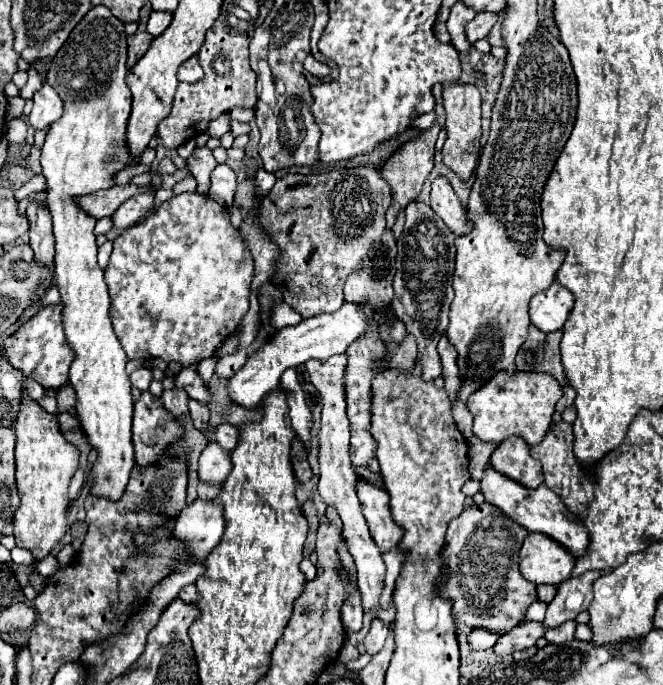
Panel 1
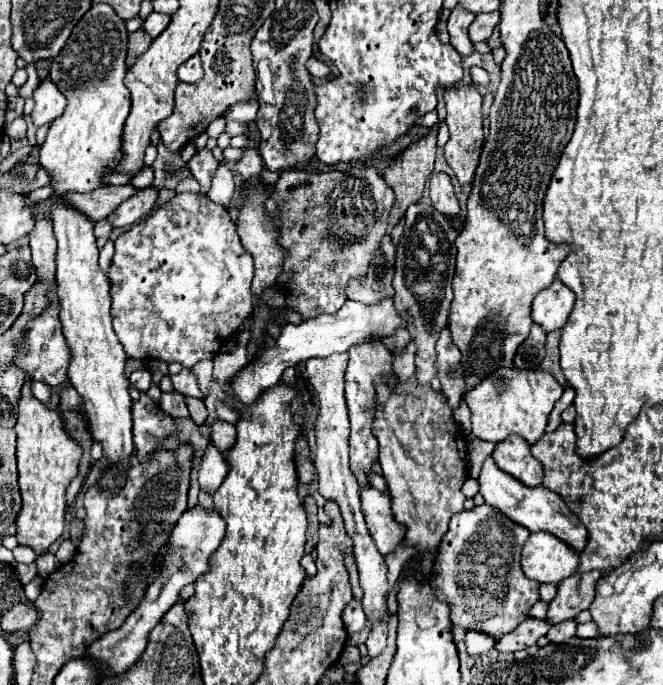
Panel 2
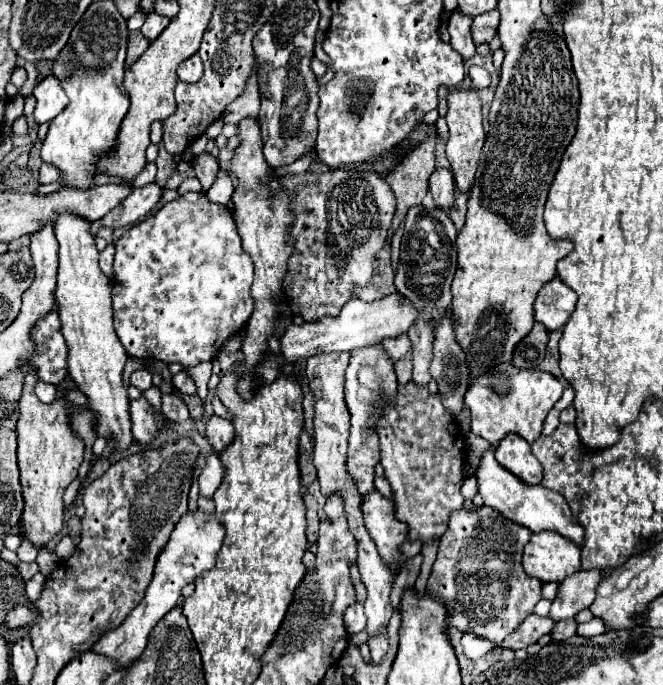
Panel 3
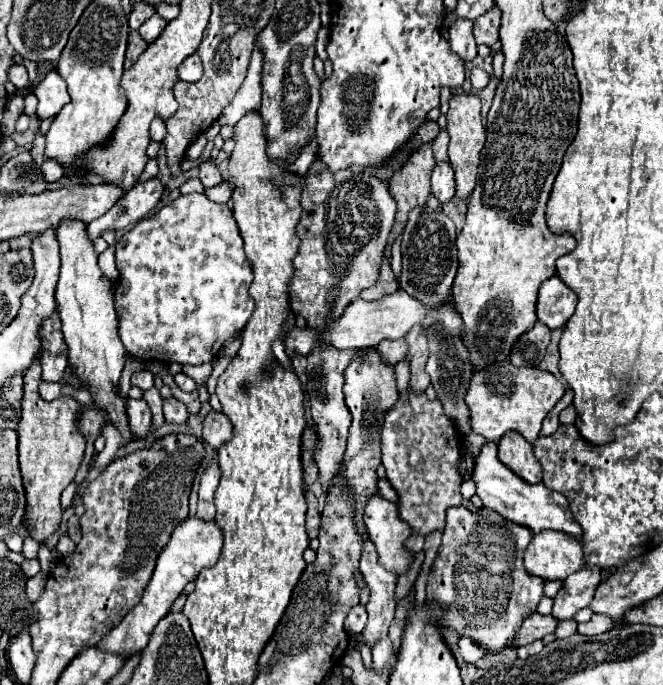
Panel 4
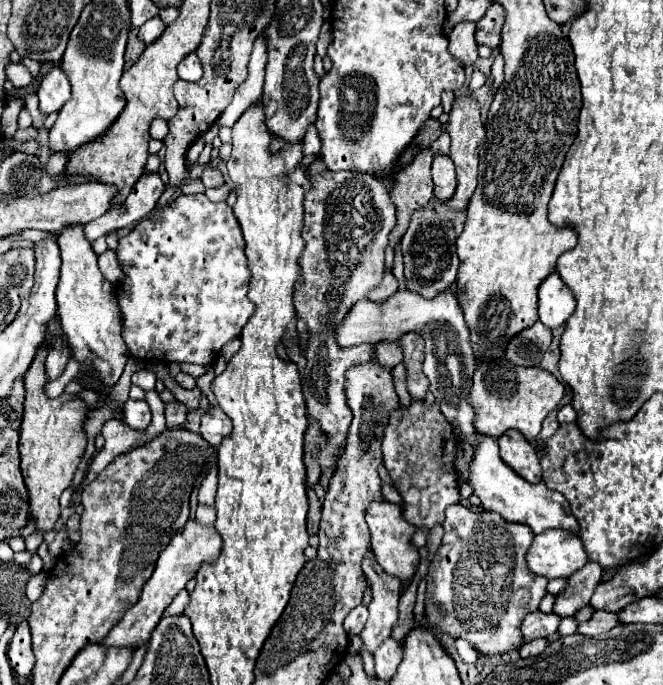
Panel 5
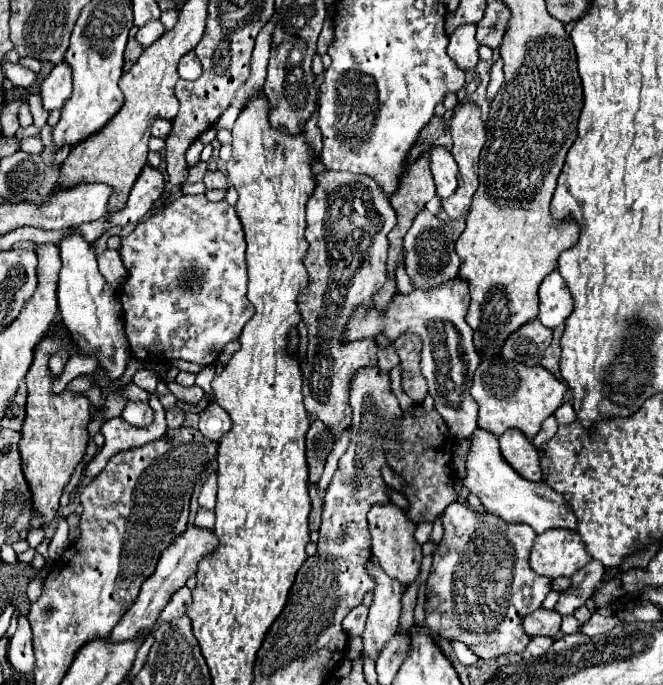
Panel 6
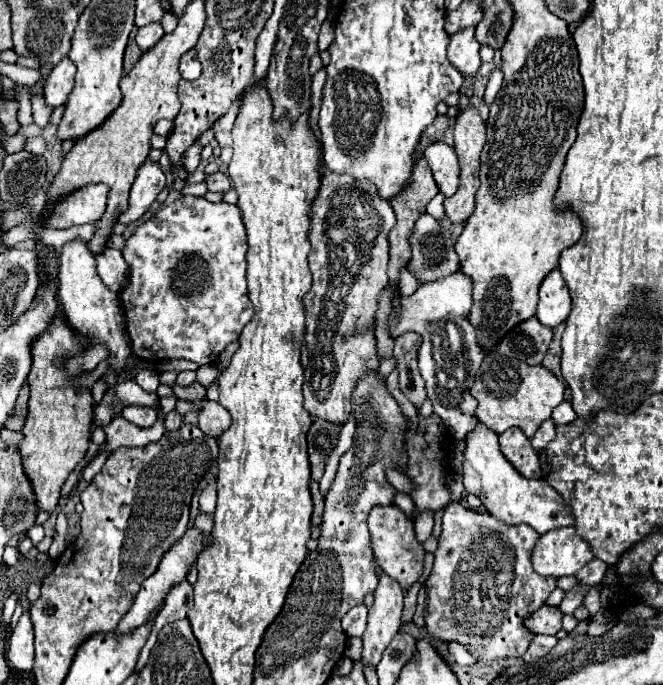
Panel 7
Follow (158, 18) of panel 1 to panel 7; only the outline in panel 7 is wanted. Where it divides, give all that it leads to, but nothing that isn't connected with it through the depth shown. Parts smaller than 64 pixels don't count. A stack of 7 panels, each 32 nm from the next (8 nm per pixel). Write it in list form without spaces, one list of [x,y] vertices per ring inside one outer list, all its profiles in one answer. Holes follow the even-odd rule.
[[[148,24],[148,26],[142,26],[136,34],[136,42],[140,46],[142,52],[148,52],[150,48],[154,48],[164,36],[164,30],[160,24]]]

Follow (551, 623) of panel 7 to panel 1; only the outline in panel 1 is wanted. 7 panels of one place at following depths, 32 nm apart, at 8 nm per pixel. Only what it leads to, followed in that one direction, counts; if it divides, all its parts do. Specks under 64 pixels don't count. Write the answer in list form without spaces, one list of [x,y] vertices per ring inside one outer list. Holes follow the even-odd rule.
[[[522,622],[508,634],[504,634],[494,646],[496,654],[512,654],[516,650],[526,650],[536,644],[538,638],[546,634],[546,626],[542,622]]]

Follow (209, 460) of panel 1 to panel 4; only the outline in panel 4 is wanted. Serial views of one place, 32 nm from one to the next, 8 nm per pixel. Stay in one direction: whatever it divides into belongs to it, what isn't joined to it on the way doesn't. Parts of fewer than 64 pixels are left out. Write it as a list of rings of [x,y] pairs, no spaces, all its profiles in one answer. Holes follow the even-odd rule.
[[[214,460],[210,464],[210,468],[206,468],[206,472],[202,476],[198,498],[204,500],[204,502],[212,502],[214,500],[214,492],[218,488],[218,482],[220,482],[220,470],[218,470],[218,462]]]

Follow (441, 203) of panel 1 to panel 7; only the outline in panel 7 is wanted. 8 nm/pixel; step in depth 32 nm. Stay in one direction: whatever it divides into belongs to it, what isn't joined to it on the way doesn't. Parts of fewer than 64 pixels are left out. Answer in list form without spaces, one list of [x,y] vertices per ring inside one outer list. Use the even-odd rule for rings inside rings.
[[[432,142],[424,150],[424,160],[432,170],[440,192],[452,196],[460,186],[460,164],[454,146],[448,146],[444,142]]]

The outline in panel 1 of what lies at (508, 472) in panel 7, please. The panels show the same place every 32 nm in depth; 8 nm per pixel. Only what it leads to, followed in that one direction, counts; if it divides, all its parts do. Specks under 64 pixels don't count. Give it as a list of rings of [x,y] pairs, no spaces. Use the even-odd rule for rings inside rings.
[[[490,462],[484,468],[484,476],[480,480],[480,486],[482,486],[480,492],[484,494],[488,504],[500,508],[506,516],[510,516],[514,522],[518,522],[526,530],[548,534],[550,538],[558,540],[564,548],[568,548],[574,556],[582,556],[586,552],[586,548],[588,548],[588,530],[586,530],[586,526],[578,520],[578,516],[574,516],[564,506],[560,496],[554,494],[550,488],[538,486],[536,490],[530,490],[530,488],[518,484],[516,480],[504,476],[502,472],[494,470]]]

